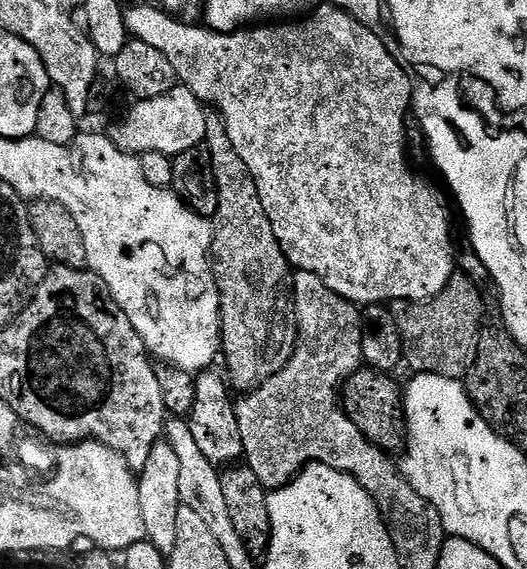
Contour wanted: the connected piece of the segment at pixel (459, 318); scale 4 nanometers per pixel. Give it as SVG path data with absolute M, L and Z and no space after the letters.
M455 271L454 276L448 282L446 289L438 296L421 302L398 302L393 305L392 311L396 322L400 326L400 338L402 339L402 355L405 363L410 364L410 372L417 374L440 374L444 378L462 380L470 372L470 367L476 362L478 343L482 337L482 329L486 316L486 304L482 301L483 289L472 283L463 272Z

